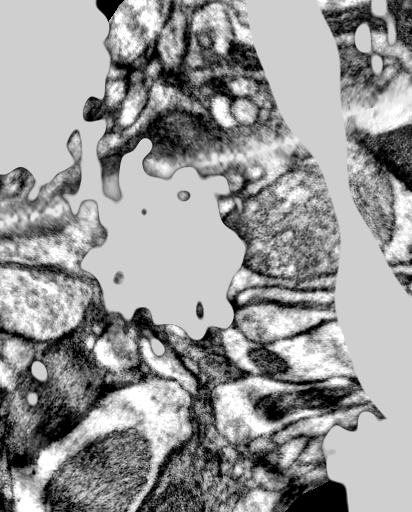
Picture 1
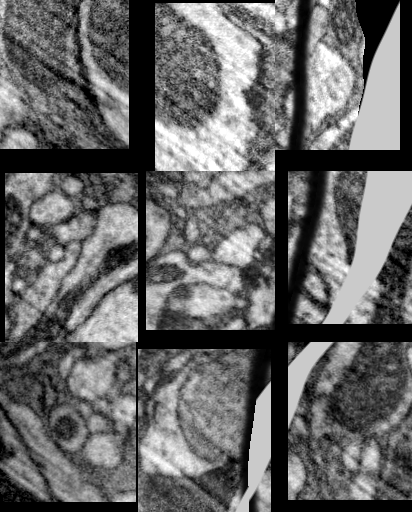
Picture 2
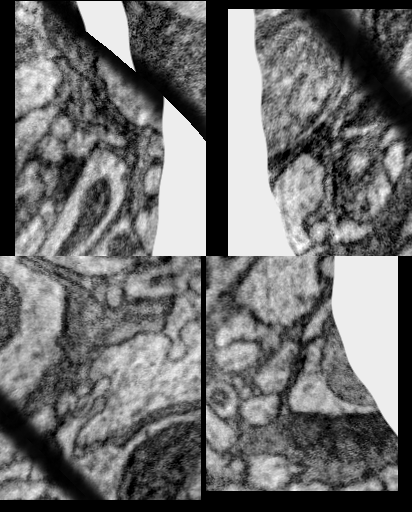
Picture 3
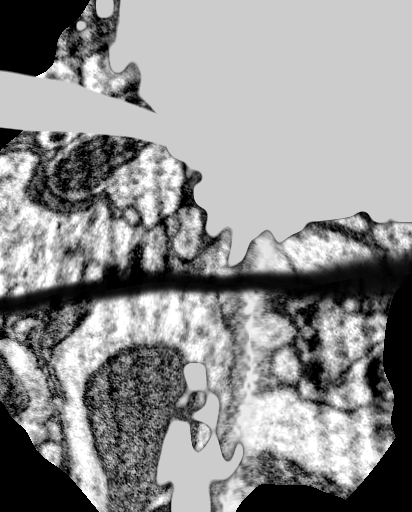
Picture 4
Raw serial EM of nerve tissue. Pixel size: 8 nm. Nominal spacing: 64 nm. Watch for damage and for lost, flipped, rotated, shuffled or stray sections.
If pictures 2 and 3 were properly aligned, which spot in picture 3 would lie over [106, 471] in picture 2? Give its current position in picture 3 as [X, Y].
[254, 433]

